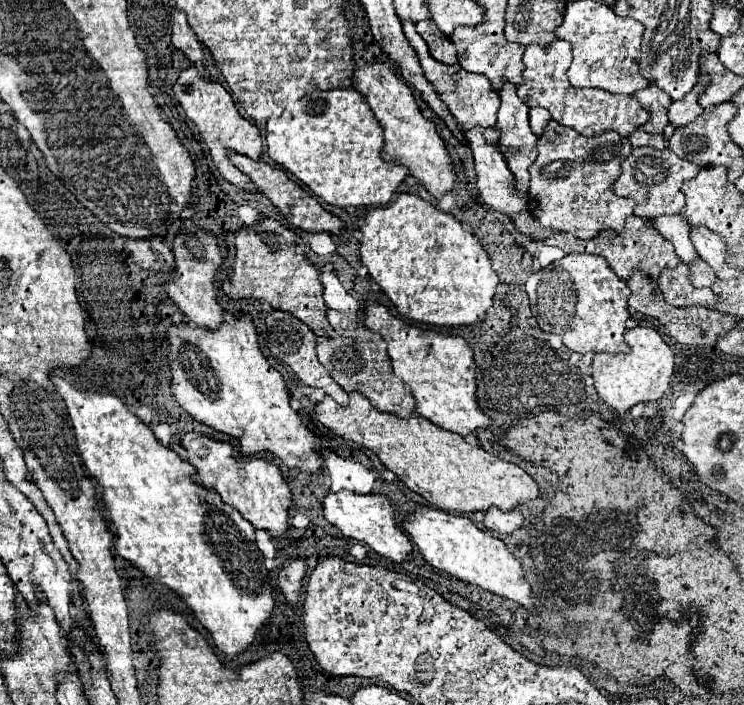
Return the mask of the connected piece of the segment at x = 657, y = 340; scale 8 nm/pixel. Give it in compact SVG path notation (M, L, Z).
M634 327L626 331L624 341L630 347L626 353L596 353L592 361L592 377L598 395L618 413L626 413L636 403L660 399L668 389L670 377L674 373L674 351L664 343L658 331Z

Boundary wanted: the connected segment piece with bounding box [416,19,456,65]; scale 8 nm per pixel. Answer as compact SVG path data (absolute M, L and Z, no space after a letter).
M430 19L416 23L416 31L426 41L426 45L430 49L430 55L436 61L440 61L444 65L454 65L456 63L456 47L454 47L454 43Z

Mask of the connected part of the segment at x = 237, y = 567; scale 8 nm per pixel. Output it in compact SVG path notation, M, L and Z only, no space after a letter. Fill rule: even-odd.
M52 377L52 383L66 403L80 457L104 491L106 513L118 535L116 553L138 567L146 577L158 579L172 589L194 611L196 619L212 635L214 645L226 659L244 653L254 643L260 629L268 625L274 611L270 573L264 567L262 551L256 547L252 523L242 519L236 509L222 503L216 491L196 485L190 473L194 471L192 465L182 461L172 449L160 445L154 433L148 431L148 425L142 425L118 397L78 391L60 377Z

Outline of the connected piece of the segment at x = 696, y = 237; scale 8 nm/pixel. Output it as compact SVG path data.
M692 227L690 239L698 247L698 255L714 269L714 273L718 277L722 277L722 269L728 269L728 265L724 265L726 263L724 241L706 227Z

